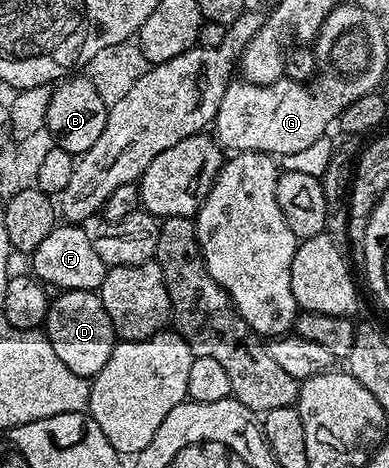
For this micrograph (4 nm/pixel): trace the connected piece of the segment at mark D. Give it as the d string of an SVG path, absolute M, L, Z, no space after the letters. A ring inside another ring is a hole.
M61 291L52 296L49 312L43 324L45 336L51 341L51 349L59 361L79 377L92 380L94 375L107 365L114 347L119 340L103 309L103 301L97 291Z

